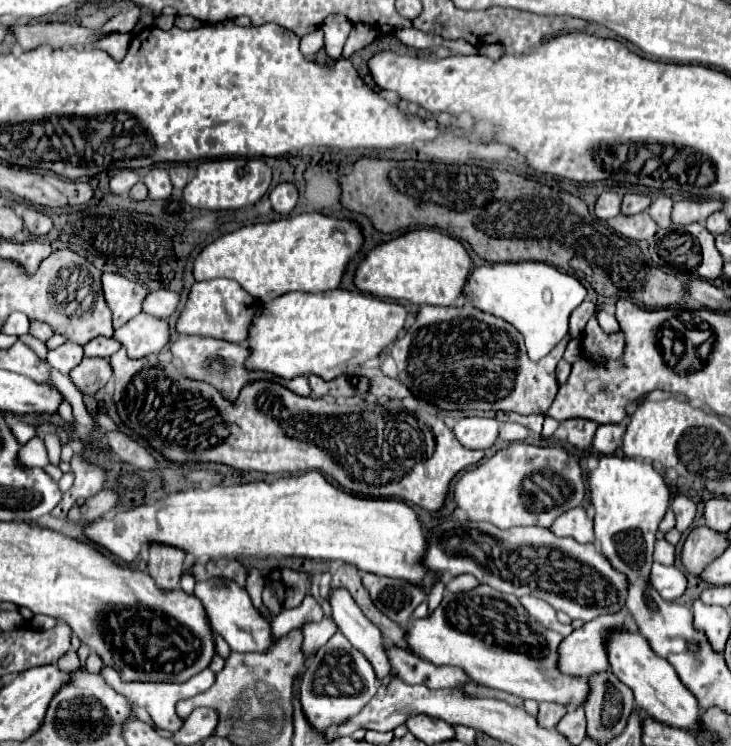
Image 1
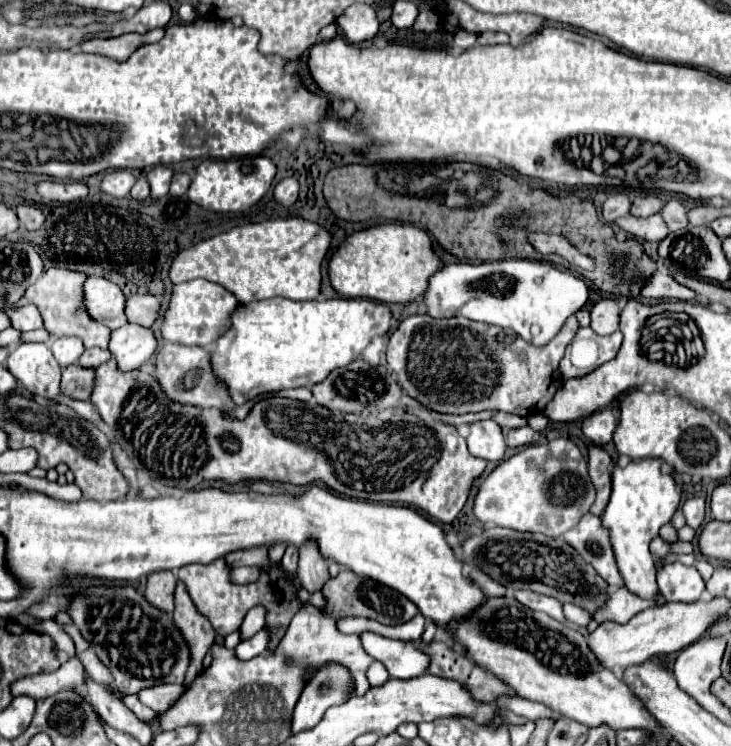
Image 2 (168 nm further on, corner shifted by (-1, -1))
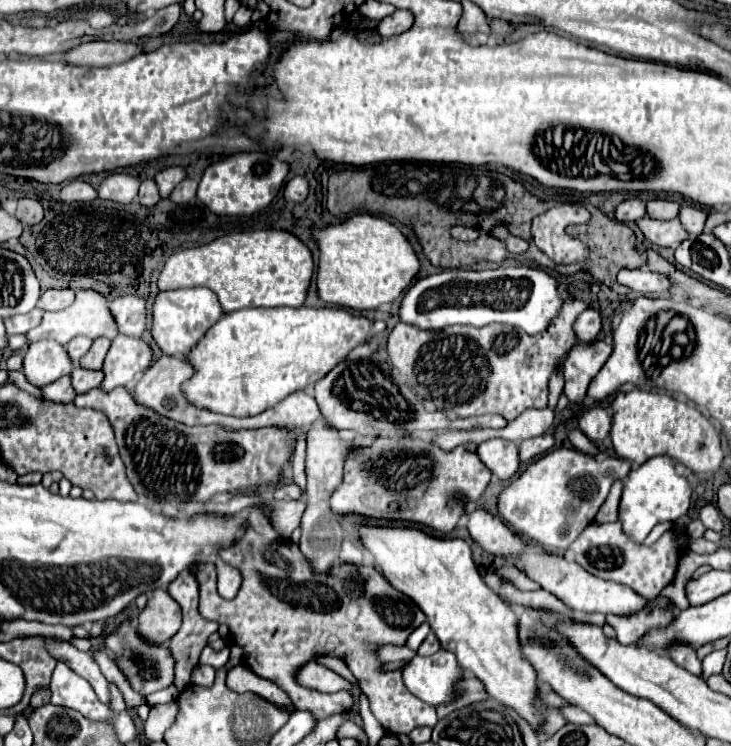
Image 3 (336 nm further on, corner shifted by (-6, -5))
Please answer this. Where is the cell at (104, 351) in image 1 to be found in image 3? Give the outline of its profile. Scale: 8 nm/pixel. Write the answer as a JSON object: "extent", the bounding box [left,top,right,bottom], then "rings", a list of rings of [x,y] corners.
{"extent":[71,367,103,393],"rings":[[[77,367],[71,373],[73,385],[77,393],[87,393],[93,387],[99,387],[99,383],[103,381],[103,371],[95,371],[95,369],[85,369],[85,367]]]}

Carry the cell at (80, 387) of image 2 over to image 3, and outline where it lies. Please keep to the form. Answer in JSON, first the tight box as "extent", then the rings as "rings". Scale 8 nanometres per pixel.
{"extent":[43,375,75,403],"rings":[[[71,375],[61,377],[59,381],[43,387],[43,399],[55,401],[55,403],[73,403],[75,399],[75,389],[71,385]]]}

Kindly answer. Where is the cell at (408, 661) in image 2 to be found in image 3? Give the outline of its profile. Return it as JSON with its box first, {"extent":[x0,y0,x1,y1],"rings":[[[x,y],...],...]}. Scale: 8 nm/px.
{"extent":[401,649,463,707],"rings":[[[445,649],[435,655],[415,655],[401,667],[405,687],[421,701],[437,707],[453,699],[455,685],[463,677],[455,657]]]}

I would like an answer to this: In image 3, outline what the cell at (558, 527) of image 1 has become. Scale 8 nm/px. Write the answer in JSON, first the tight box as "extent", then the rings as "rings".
{"extent":[571,521,681,599],"rings":[[[619,521],[605,523],[605,525],[591,523],[571,543],[571,551],[575,555],[575,561],[585,571],[593,573],[595,577],[627,585],[627,587],[635,589],[635,593],[639,593],[641,597],[647,597],[647,599],[657,597],[661,593],[661,589],[673,581],[675,569],[677,569],[677,561],[679,561],[679,555],[681,555],[681,547],[679,547],[677,537],[675,537],[673,531],[667,531],[655,545],[641,547],[641,545],[635,545],[621,531]]]}

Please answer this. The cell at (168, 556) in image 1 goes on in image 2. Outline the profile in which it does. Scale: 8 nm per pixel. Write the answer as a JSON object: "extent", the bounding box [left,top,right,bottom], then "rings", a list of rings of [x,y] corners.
{"extent":[144,571,176,613],"rings":[[[158,571],[148,577],[148,587],[144,591],[144,597],[156,609],[162,609],[164,613],[172,613],[174,611],[174,587],[176,587],[174,573]]]}

